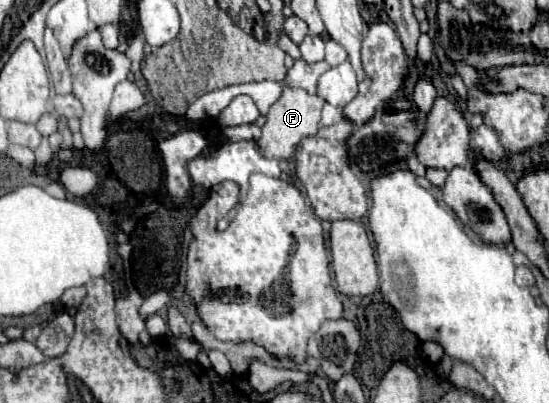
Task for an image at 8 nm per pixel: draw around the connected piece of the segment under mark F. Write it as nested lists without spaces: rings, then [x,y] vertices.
[[[283,89],[279,101],[267,111],[267,123],[263,125],[263,135],[257,141],[259,151],[263,157],[269,159],[291,159],[295,153],[295,145],[317,133],[319,129],[319,121],[321,121],[321,105],[315,105],[315,101],[325,103],[321,97],[317,95],[309,95],[303,89]]]

